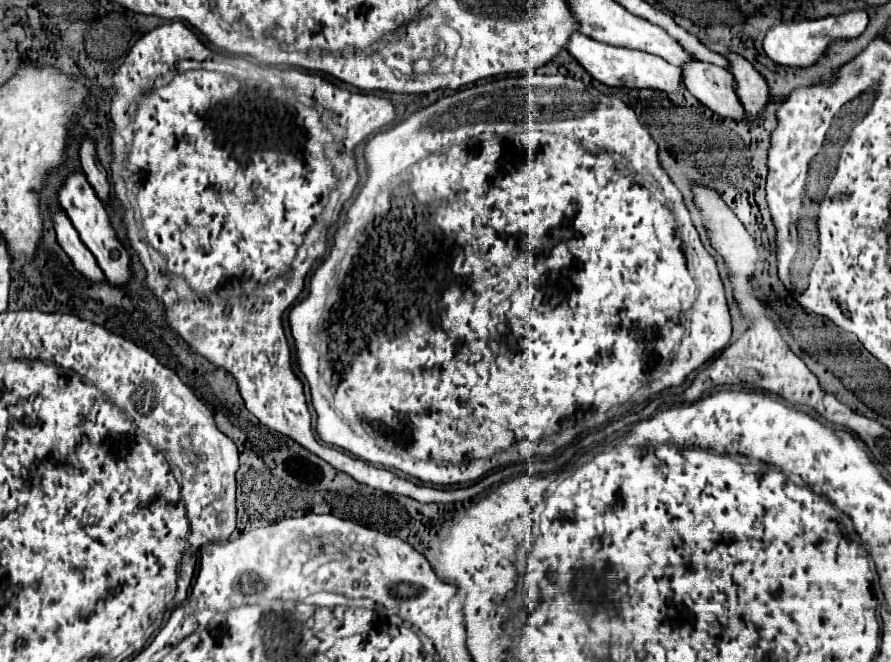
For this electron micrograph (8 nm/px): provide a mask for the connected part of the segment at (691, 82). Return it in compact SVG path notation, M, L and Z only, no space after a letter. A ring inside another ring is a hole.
M690 61L680 65L682 83L688 91L706 107L716 111L722 117L744 119L746 111L740 105L740 99L734 91L732 75L724 67L712 63Z

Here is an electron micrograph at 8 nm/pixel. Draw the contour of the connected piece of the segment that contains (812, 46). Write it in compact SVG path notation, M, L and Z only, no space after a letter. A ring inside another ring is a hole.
M856 9L856 11L846 11L840 15L828 15L822 19L812 19L812 21L792 21L792 23L780 23L772 25L764 37L764 51L766 55L780 65L794 65L794 67L806 67L818 61L818 57L824 53L828 43L838 37L858 37L868 25L868 11L866 9Z

